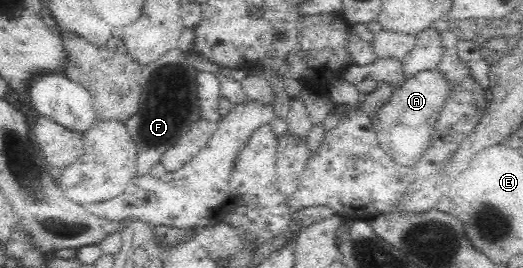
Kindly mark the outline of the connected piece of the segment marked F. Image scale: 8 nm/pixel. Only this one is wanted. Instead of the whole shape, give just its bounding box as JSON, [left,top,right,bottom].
[125,46,200,177]

